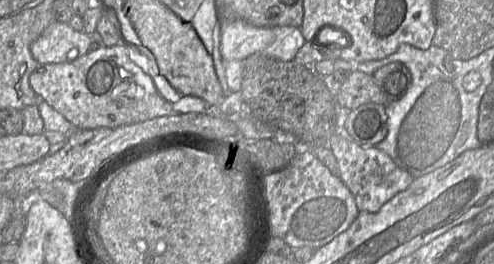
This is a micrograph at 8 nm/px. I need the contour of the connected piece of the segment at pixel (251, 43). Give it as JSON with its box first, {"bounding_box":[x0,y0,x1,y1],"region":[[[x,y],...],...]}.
{"bounding_box":[220,19,306,92],"region":[[[241,19],[221,20],[220,52],[230,92],[239,92],[243,78],[243,60],[253,53],[263,53],[281,61],[291,61],[306,42],[300,28],[292,26],[256,27]]]}

